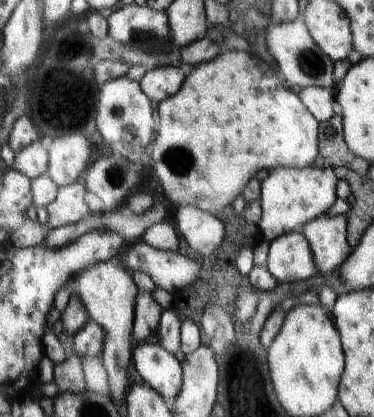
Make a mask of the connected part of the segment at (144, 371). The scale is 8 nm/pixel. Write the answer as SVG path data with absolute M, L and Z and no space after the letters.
M143 343L133 351L133 364L140 377L167 400L174 401L180 395L182 369L178 359L168 355L160 343Z

